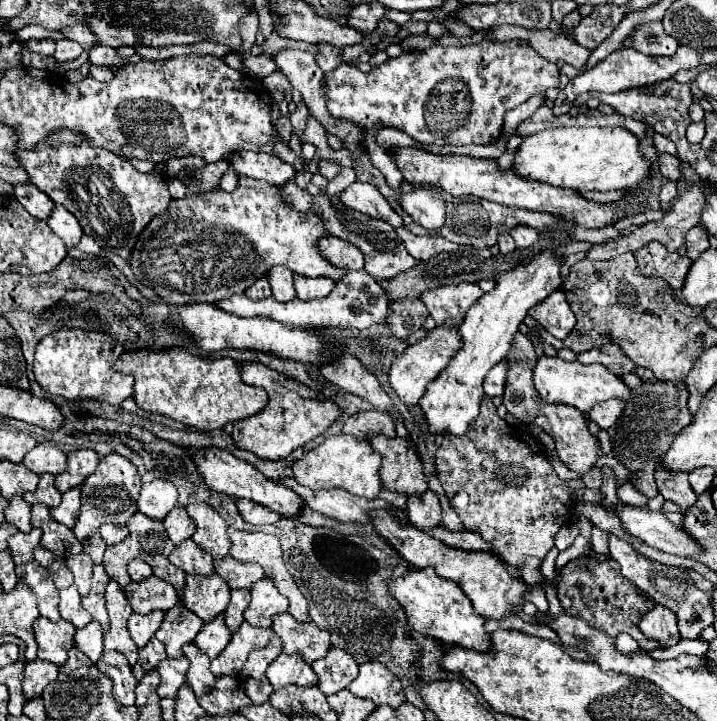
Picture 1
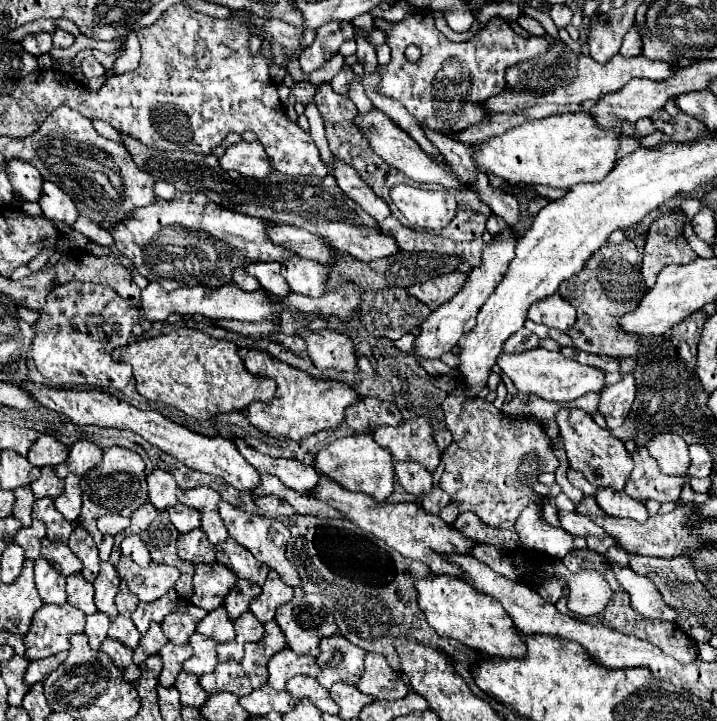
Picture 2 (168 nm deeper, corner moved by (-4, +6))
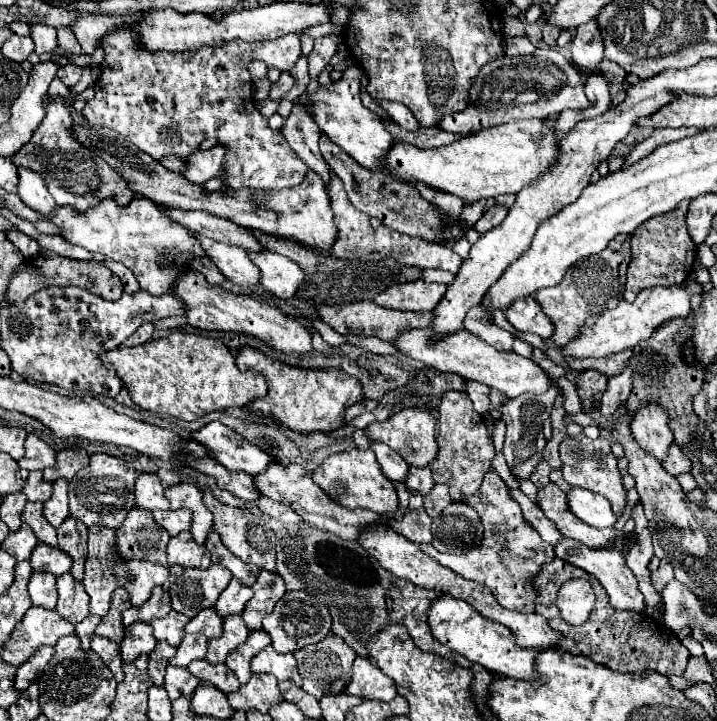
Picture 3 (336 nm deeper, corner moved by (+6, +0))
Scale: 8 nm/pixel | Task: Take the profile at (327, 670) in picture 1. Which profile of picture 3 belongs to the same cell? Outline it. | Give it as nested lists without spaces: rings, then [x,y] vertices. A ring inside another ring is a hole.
[[[326,636],[322,642],[318,644],[310,644],[302,650],[298,650],[296,654],[296,660],[298,660],[298,670],[300,670],[300,676],[304,680],[302,688],[312,694],[316,700],[320,700],[322,696],[326,694],[340,694],[344,692],[346,684],[350,682],[350,670],[352,670],[352,662],[356,658],[354,650],[350,650],[350,646],[346,646],[342,642],[342,638],[338,636]]]

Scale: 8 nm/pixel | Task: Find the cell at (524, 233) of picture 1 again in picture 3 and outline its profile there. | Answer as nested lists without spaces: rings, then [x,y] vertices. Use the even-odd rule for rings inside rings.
[[[378,100],[378,104],[394,118],[394,122],[398,122],[398,126],[402,126],[404,130],[410,130],[410,132],[418,132],[420,130],[420,124],[418,120],[414,118],[414,114],[402,106],[400,102],[388,102],[388,100]]]

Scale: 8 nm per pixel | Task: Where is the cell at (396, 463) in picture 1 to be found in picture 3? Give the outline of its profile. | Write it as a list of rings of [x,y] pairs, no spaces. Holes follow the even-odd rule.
[[[404,408],[402,412],[390,416],[384,422],[374,422],[366,430],[368,440],[380,440],[398,452],[410,466],[424,468],[436,456],[436,438],[434,438],[434,416],[420,408]]]

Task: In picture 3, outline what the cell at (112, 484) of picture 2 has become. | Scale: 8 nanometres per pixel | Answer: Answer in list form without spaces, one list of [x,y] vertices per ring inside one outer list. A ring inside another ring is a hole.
[[[92,454],[90,466],[80,470],[68,484],[70,516],[78,518],[86,526],[106,524],[110,528],[116,528],[118,524],[122,524],[126,514],[136,506],[134,482],[136,482],[136,470],[132,462],[110,454]]]

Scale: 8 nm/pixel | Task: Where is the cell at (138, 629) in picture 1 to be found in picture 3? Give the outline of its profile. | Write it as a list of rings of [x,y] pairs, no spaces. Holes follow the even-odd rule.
[[[156,586],[148,602],[144,602],[138,608],[128,608],[122,612],[122,622],[124,626],[132,626],[134,622],[152,622],[154,618],[164,618],[170,610],[172,610],[170,594],[164,588]]]

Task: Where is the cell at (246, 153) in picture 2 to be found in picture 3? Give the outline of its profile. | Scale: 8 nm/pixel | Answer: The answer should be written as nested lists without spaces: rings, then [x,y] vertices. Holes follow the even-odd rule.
[[[214,146],[212,150],[194,152],[188,160],[188,170],[184,176],[194,184],[206,184],[210,178],[222,178],[226,174],[224,158],[228,150],[226,146]]]

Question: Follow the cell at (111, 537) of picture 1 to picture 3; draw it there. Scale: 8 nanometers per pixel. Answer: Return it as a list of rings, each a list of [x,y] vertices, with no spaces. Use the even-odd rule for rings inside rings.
[[[108,526],[88,528],[88,558],[82,584],[90,596],[90,612],[102,618],[108,614],[112,592],[120,586],[112,572],[112,566],[120,560],[118,552],[112,550],[114,538],[116,532]]]

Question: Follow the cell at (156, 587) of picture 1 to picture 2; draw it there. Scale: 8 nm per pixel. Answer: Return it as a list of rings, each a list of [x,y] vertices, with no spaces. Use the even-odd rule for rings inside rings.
[[[128,556],[120,558],[120,562],[116,564],[116,572],[120,580],[124,580],[142,602],[154,602],[164,596],[180,576],[178,568],[168,564],[150,562],[148,568],[138,568],[138,564]]]

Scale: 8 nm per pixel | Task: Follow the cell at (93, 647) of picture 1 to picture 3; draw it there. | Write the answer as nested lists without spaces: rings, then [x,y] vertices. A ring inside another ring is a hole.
[[[90,614],[86,620],[82,620],[80,624],[76,624],[76,636],[82,642],[82,650],[90,650],[90,640],[94,636],[94,628],[100,624],[100,618]]]

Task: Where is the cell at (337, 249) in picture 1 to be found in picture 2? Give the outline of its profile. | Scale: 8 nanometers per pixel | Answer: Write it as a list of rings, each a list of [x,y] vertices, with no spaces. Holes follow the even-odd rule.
[[[270,224],[270,228],[266,230],[266,236],[274,244],[284,246],[286,250],[302,258],[312,258],[320,264],[328,264],[328,256],[332,256],[332,248],[328,248],[328,244],[320,240],[320,236],[312,236],[310,232],[304,232],[300,228]]]

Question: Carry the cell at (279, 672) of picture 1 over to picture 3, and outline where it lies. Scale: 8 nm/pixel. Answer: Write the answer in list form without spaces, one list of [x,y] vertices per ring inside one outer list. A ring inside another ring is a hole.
[[[272,646],[264,648],[252,658],[252,672],[256,674],[274,674],[278,682],[294,680],[296,686],[302,686],[294,654],[278,654]]]

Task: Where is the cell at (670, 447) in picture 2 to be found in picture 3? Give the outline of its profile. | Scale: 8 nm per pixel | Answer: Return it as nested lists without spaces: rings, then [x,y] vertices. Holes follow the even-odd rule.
[[[658,404],[642,406],[636,416],[632,418],[632,436],[646,450],[646,454],[654,456],[656,460],[664,460],[668,454],[668,448],[674,442],[674,436],[668,428],[668,414]]]

